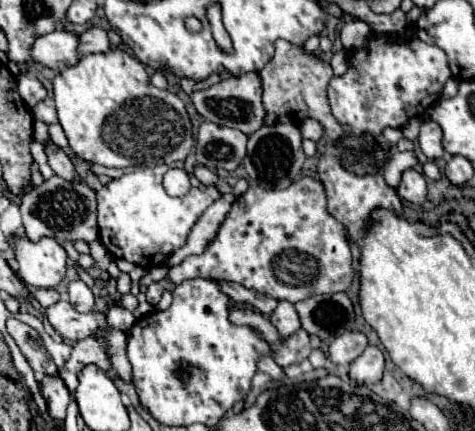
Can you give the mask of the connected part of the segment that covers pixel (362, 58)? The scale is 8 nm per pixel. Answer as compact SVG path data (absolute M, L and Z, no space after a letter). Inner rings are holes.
M373 33L365 47L351 51L347 73L341 77L333 77L329 81L329 105L335 119L341 125L349 125L355 133L381 133L389 127L403 127L411 117L423 117L431 105L441 97L445 81L451 77L451 69L447 65L447 55L437 45L427 45L419 39L401 39L399 35Z

